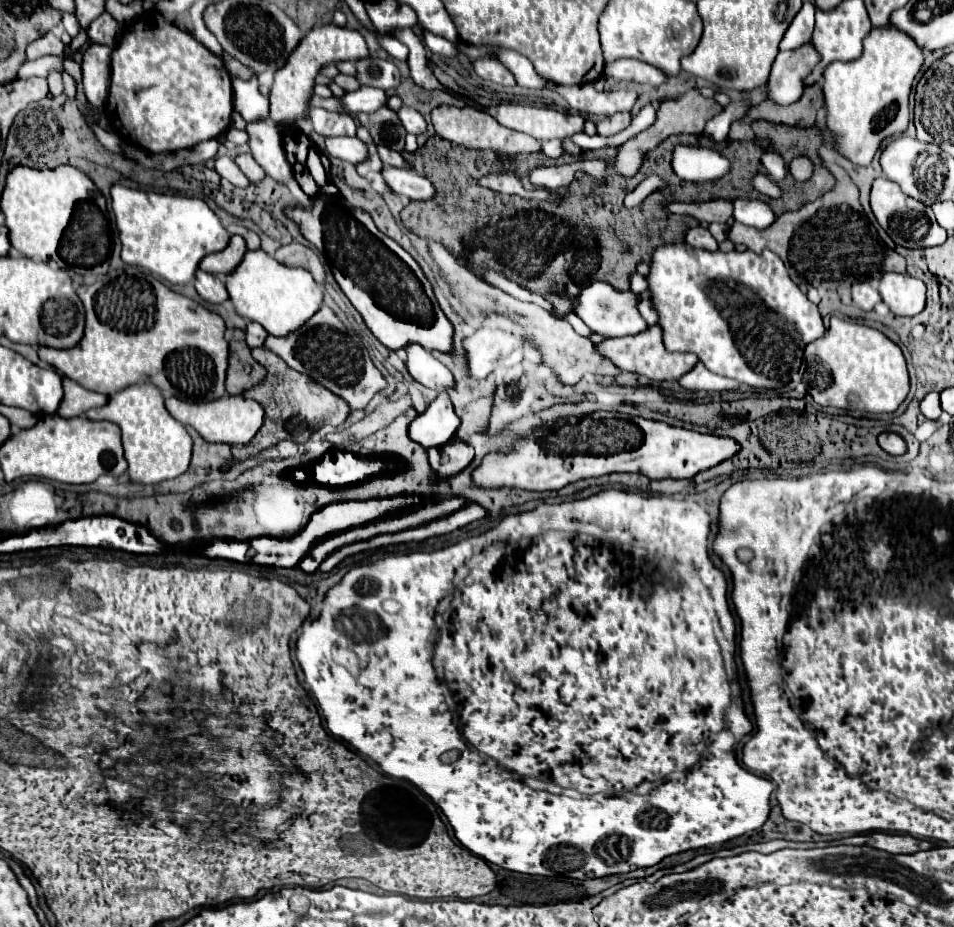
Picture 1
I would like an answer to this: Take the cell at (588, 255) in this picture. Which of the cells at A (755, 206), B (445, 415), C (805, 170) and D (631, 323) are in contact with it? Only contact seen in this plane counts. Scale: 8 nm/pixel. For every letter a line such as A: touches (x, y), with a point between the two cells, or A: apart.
A: touches (758, 199)
B: apart
C: touches (813, 171)
D: touches (589, 285)

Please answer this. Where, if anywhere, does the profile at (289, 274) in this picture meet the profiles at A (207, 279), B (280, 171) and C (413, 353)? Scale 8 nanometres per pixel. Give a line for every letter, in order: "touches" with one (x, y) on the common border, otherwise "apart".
A: touches (225, 287)
B: apart
C: apart

